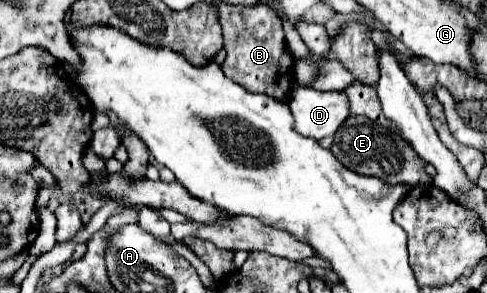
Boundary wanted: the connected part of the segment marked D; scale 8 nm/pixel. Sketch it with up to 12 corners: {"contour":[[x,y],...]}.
{"contour":[[296,88],[294,130],[322,140],[348,118],[340,92]]}

